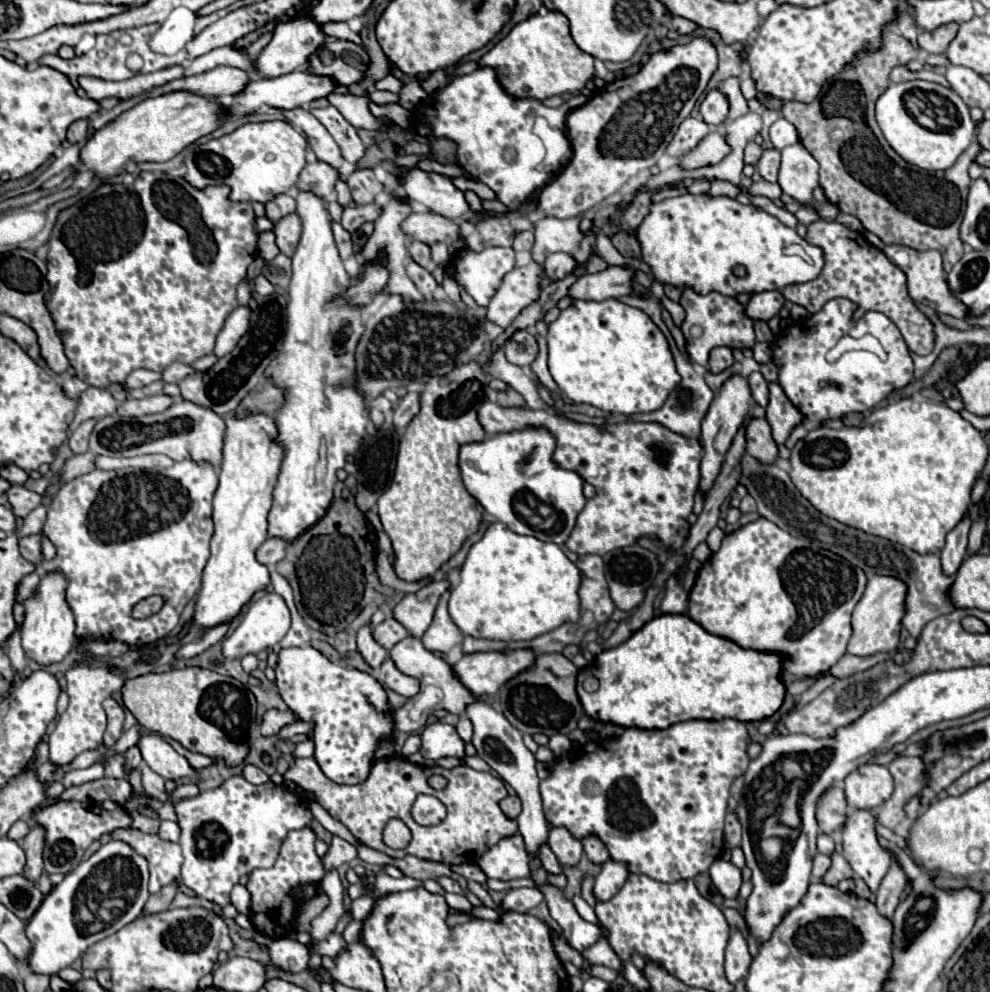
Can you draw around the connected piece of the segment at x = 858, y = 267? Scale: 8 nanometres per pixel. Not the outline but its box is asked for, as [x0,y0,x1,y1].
[782,219,936,355]

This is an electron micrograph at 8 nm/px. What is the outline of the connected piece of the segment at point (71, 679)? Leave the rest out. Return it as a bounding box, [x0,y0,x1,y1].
[50,667,124,765]

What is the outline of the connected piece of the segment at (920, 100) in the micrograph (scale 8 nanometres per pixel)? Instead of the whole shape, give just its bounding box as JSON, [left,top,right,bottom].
[876,81,974,171]

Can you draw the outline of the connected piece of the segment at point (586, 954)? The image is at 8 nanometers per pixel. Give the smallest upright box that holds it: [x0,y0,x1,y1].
[582,939,622,973]

